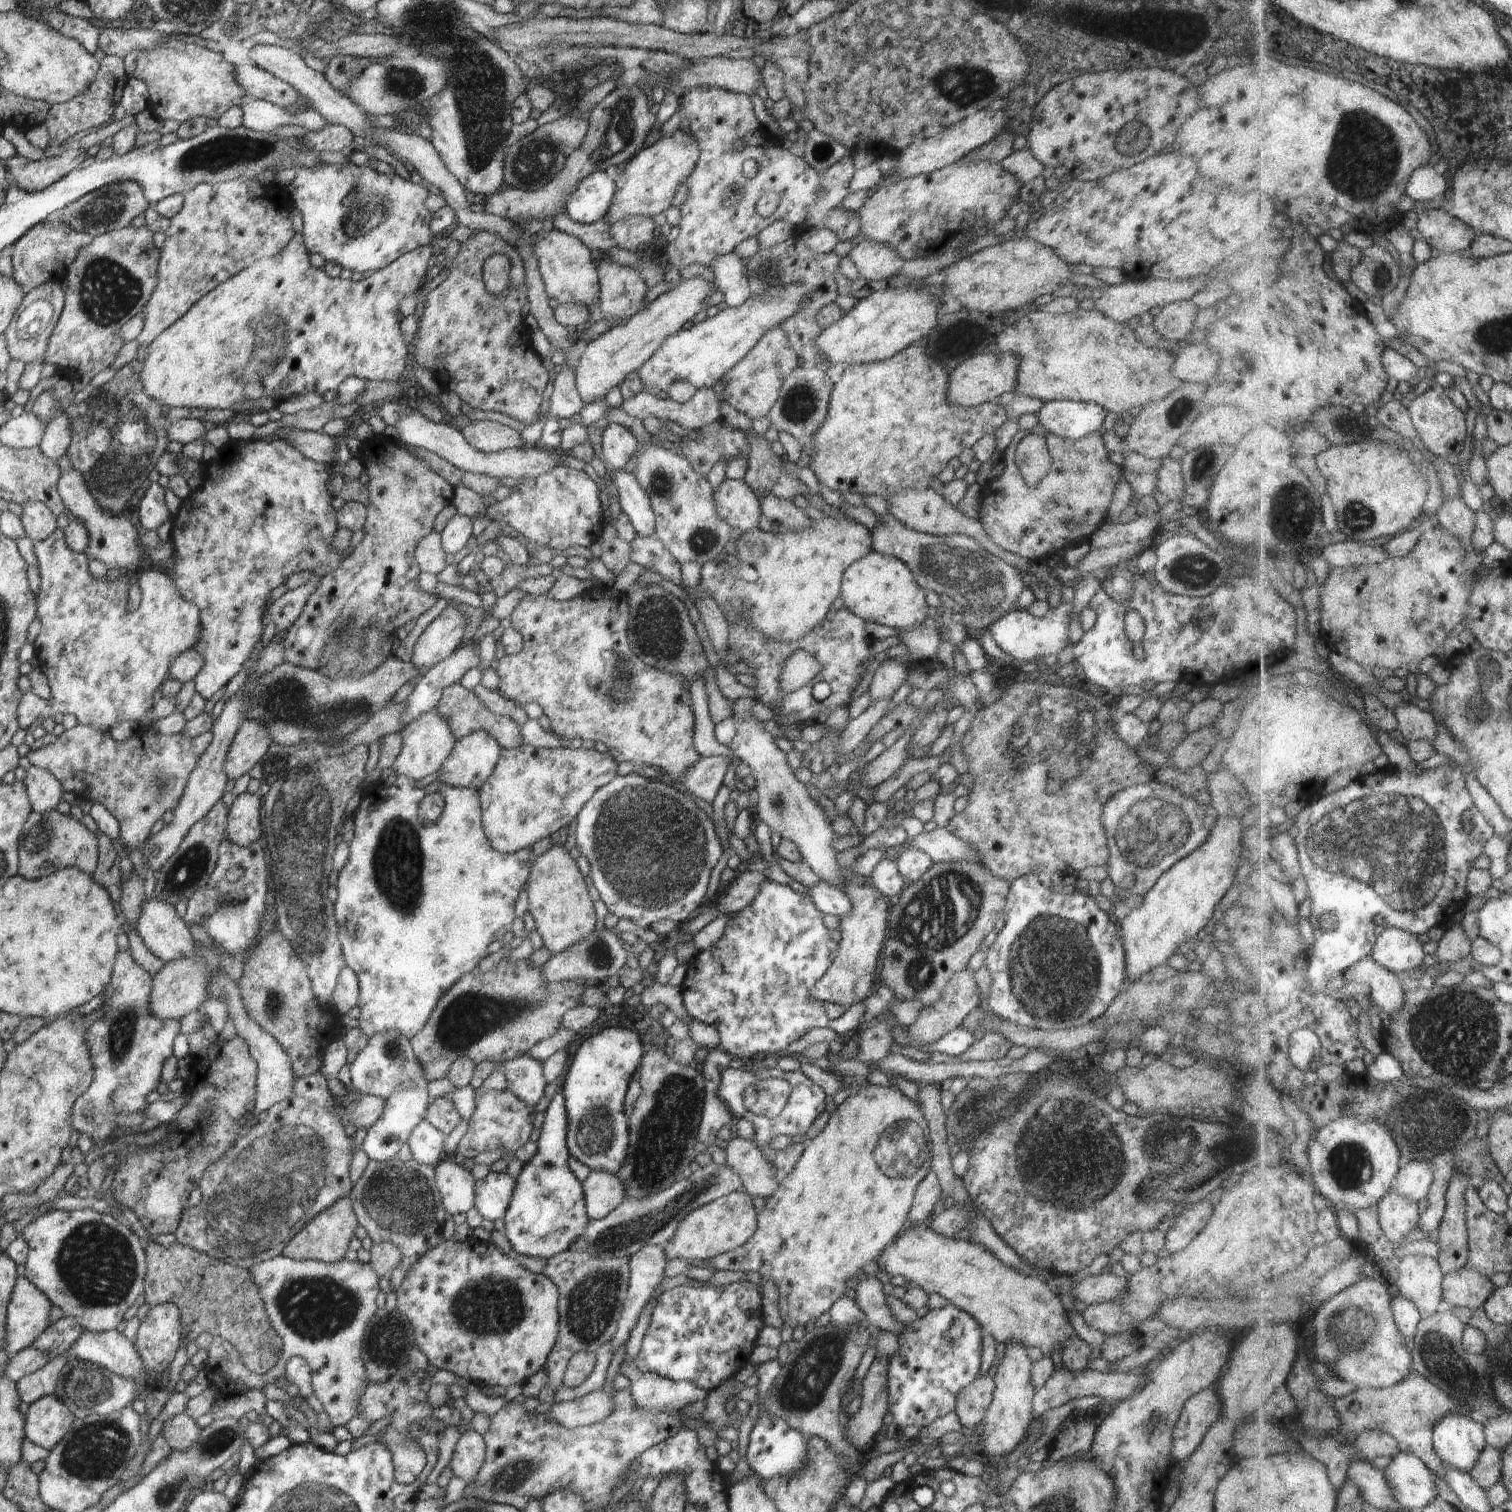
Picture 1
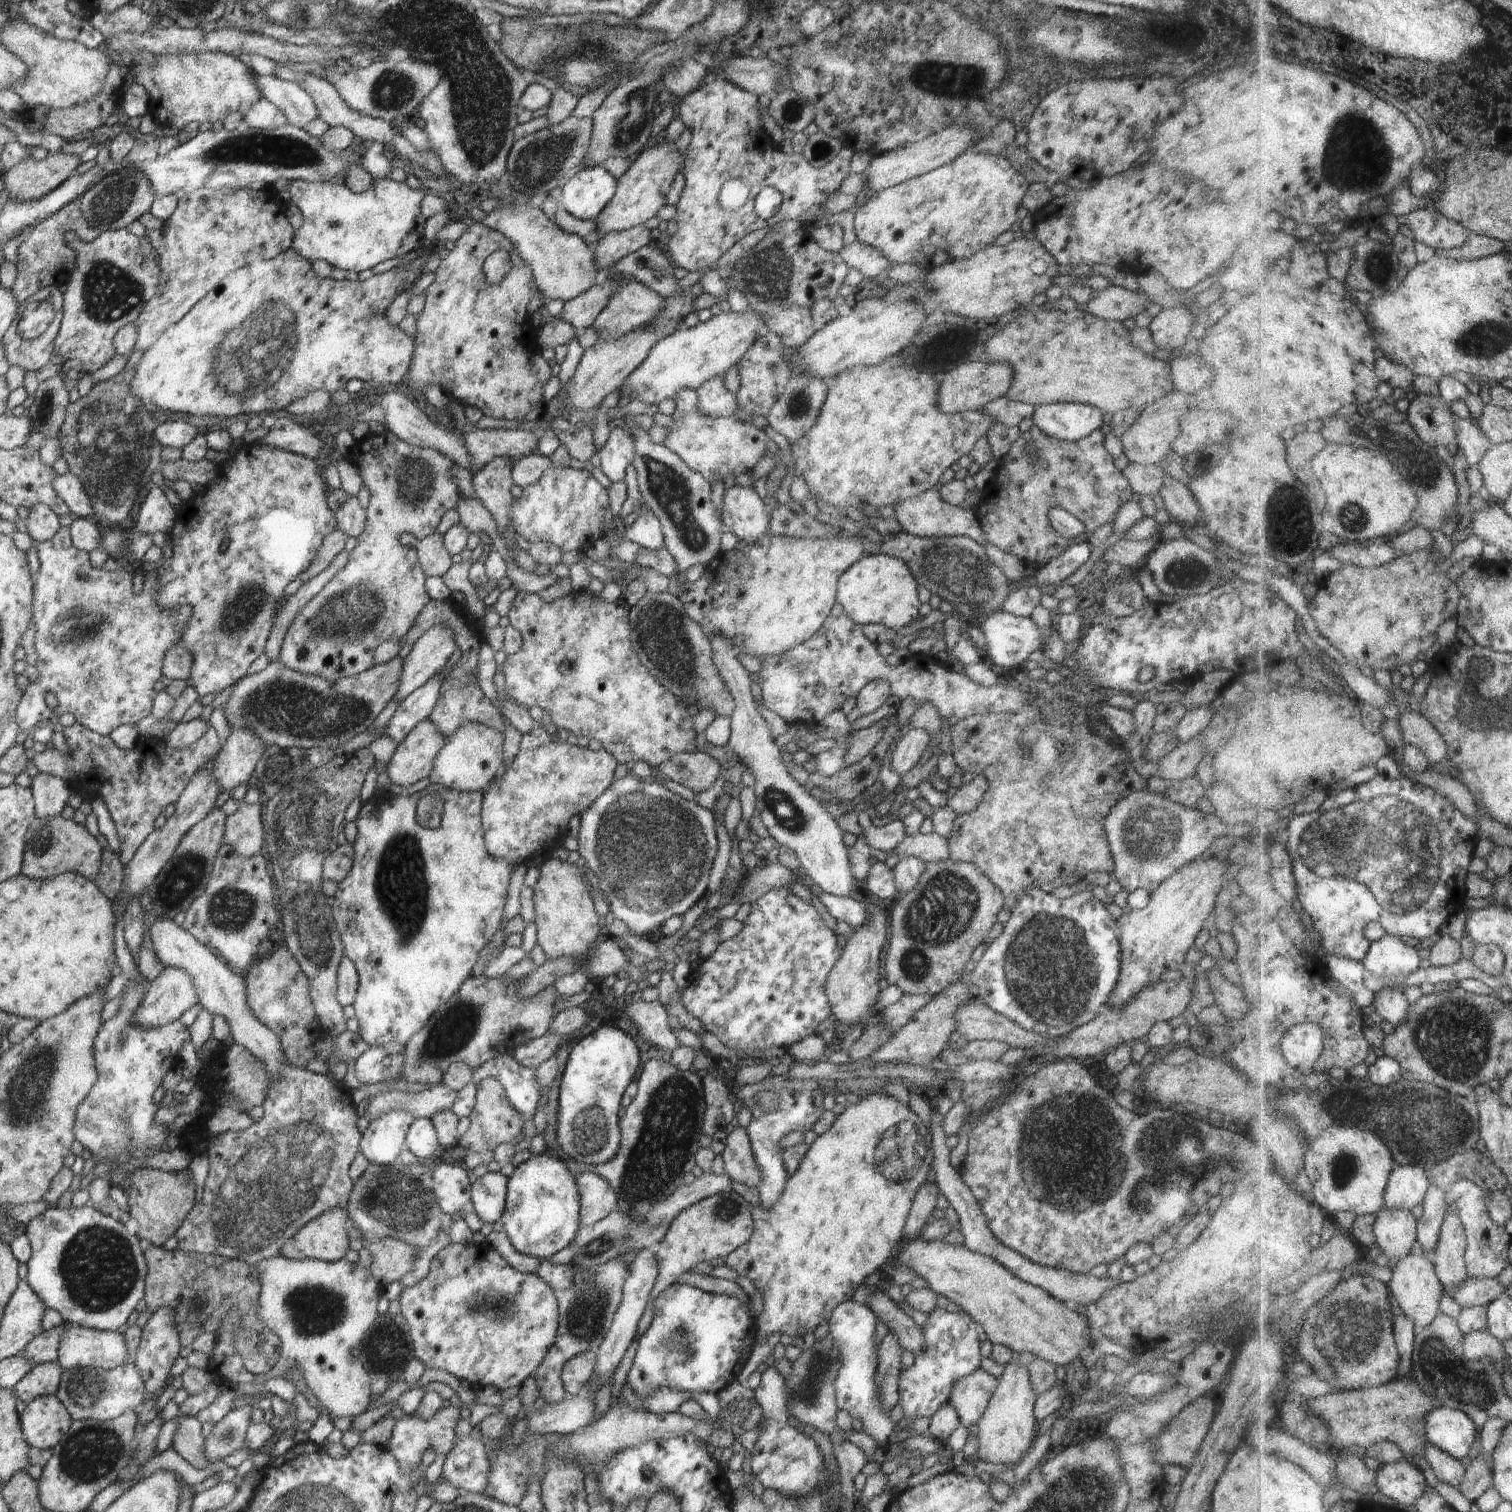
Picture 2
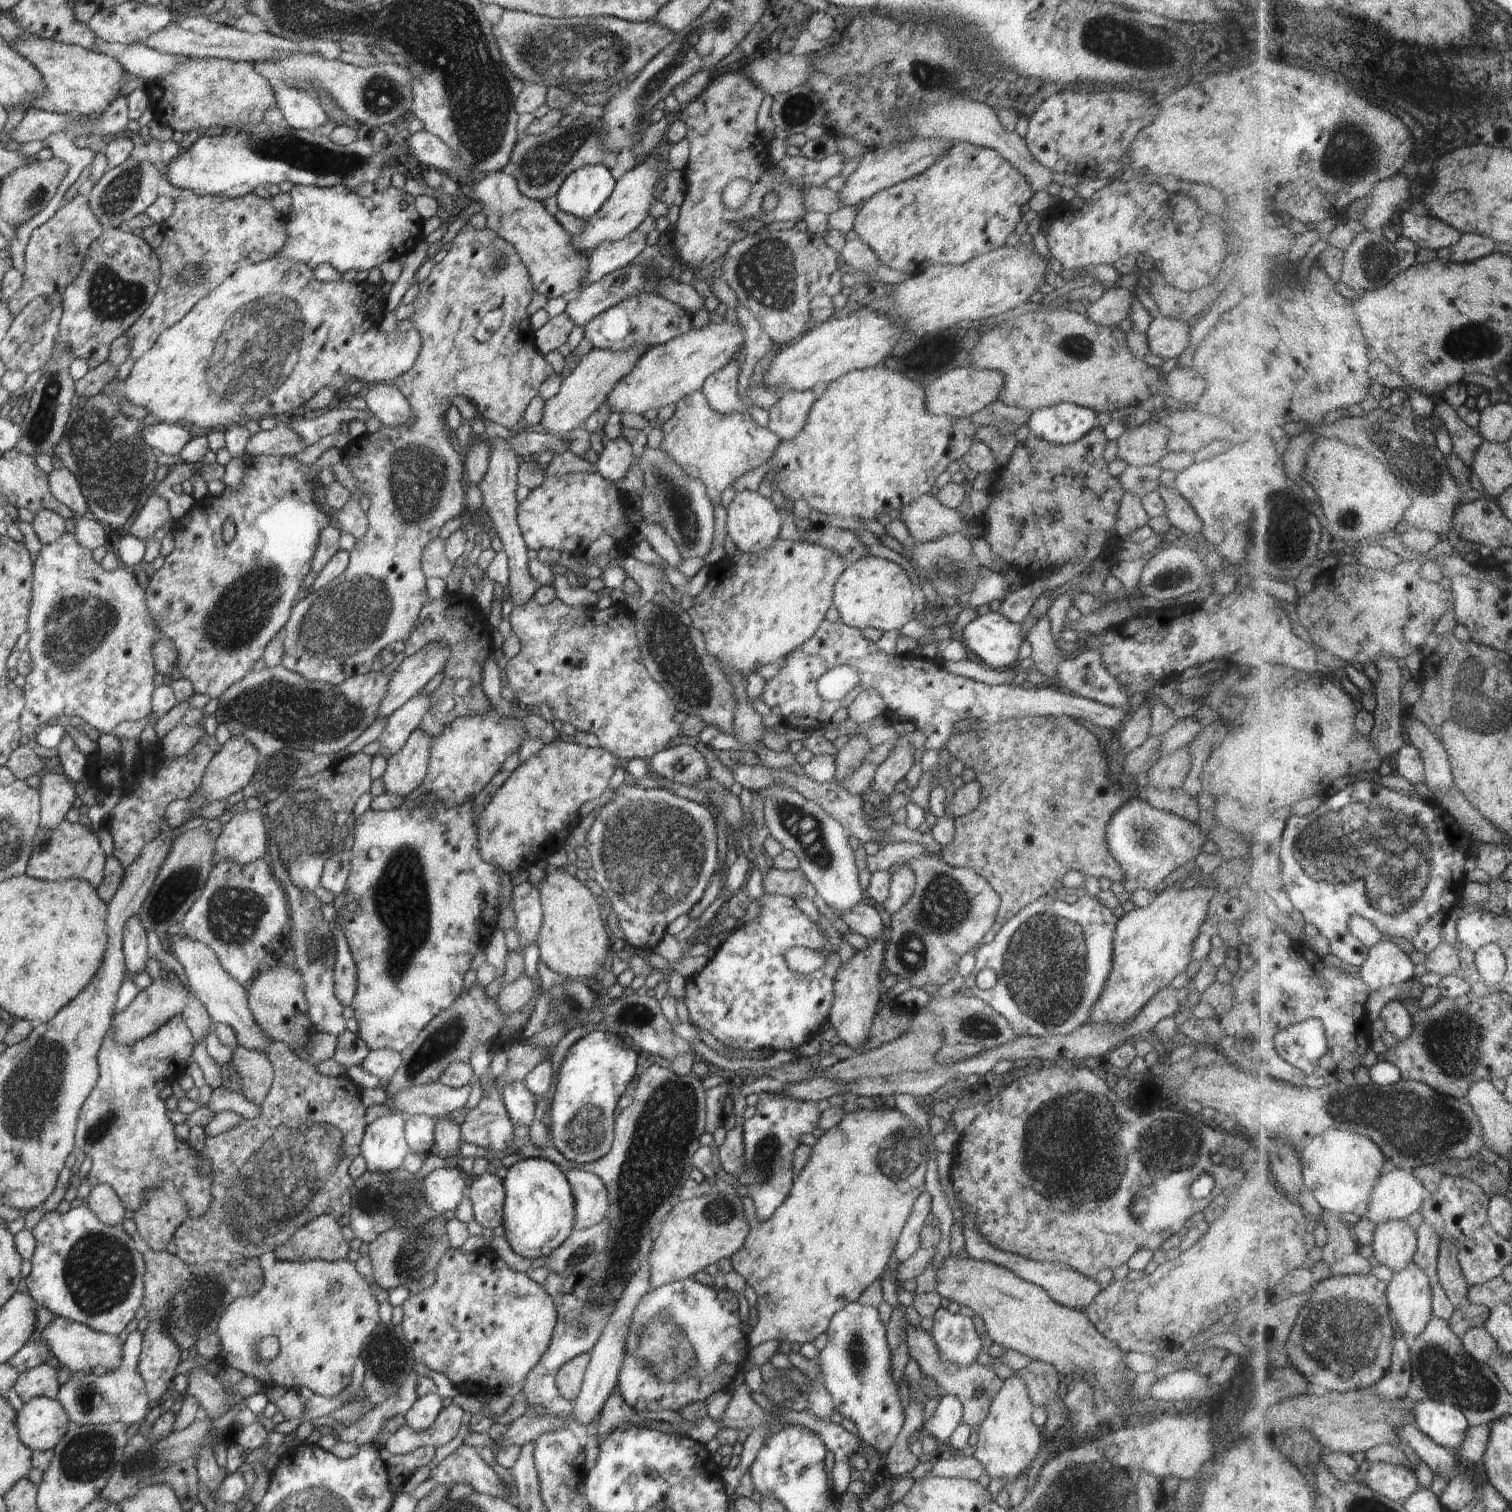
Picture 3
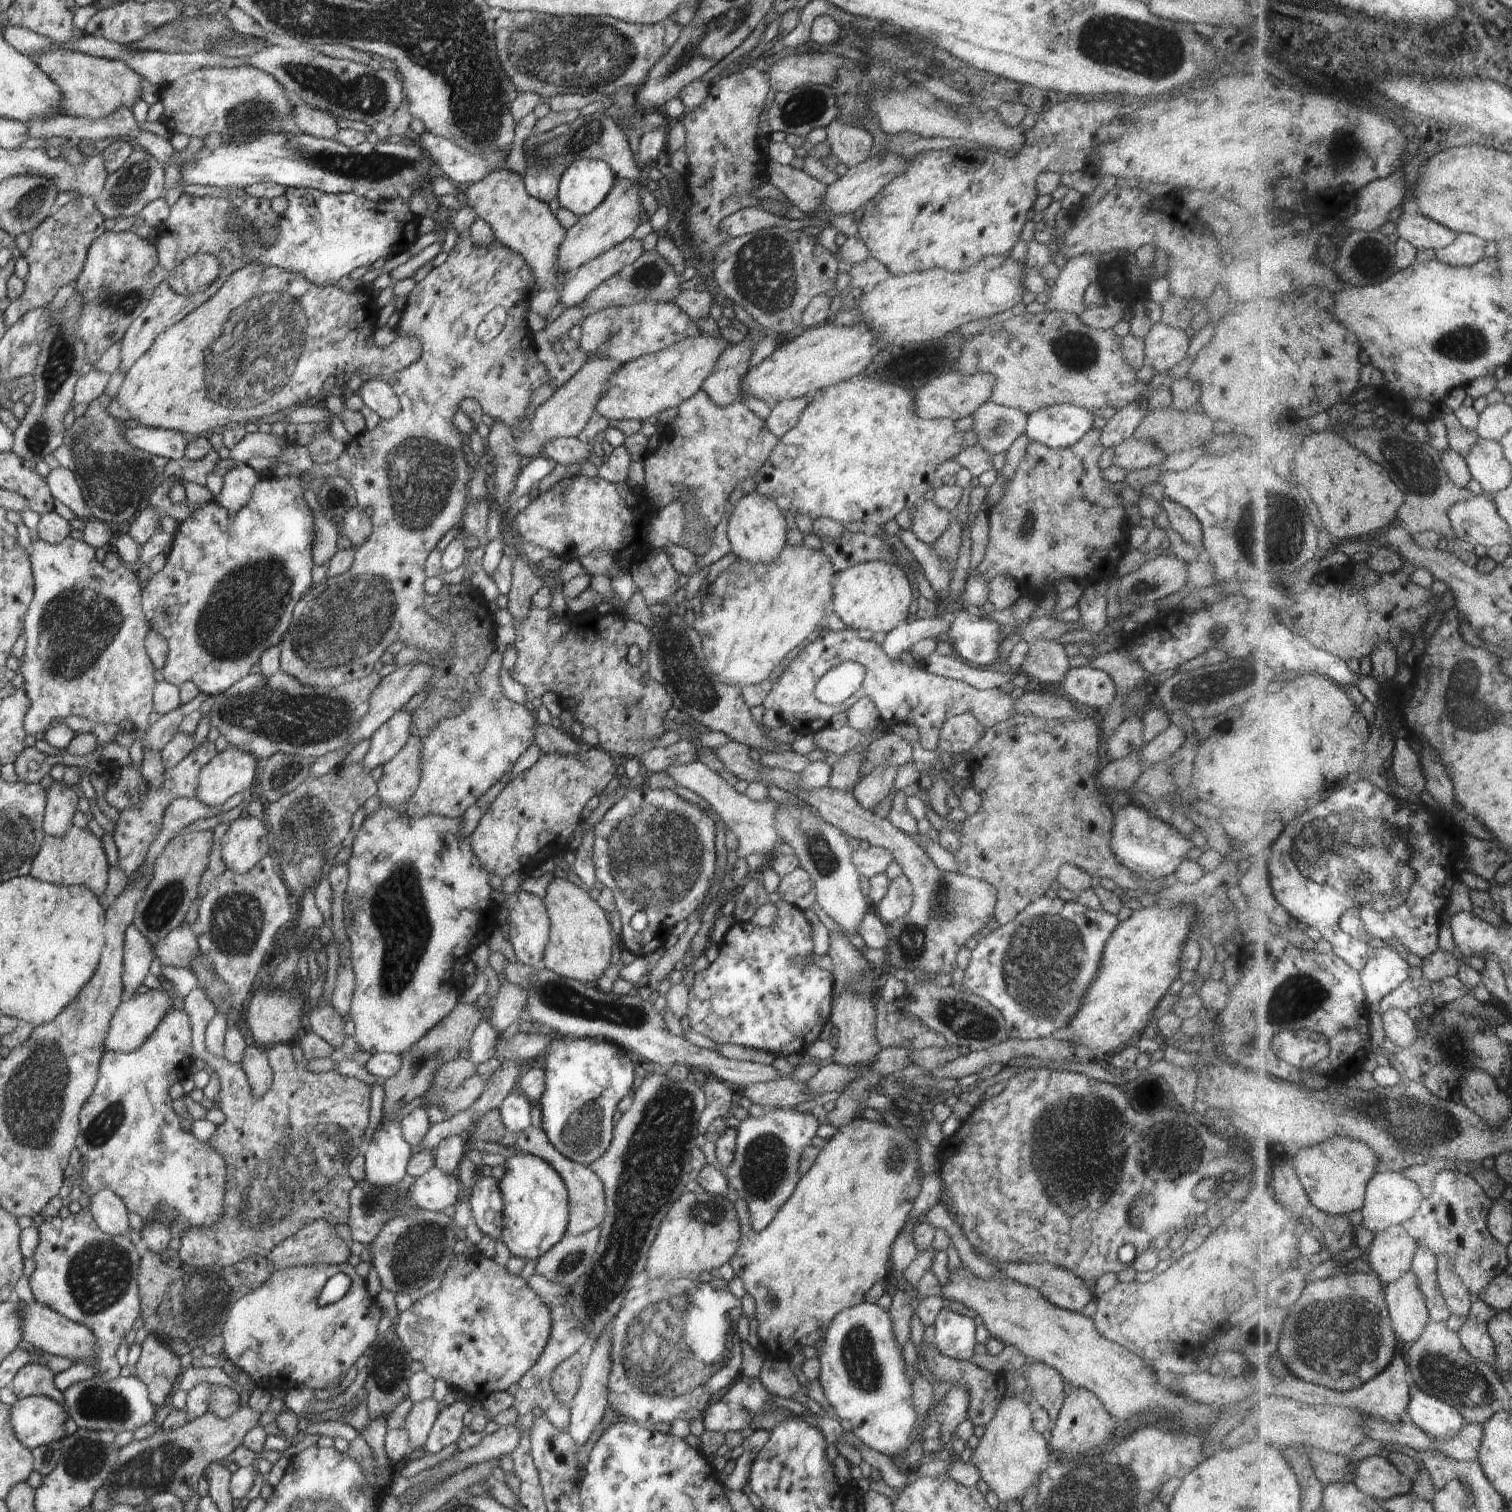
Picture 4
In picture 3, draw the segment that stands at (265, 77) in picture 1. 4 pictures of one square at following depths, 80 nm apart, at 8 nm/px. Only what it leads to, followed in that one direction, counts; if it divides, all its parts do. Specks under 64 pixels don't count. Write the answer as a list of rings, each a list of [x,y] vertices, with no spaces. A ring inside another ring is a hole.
[[[285,85],[282,88],[273,89],[276,106],[281,110],[283,117],[290,127],[309,130],[314,132],[320,126],[324,126],[329,120],[319,102],[306,91],[301,91],[298,87]]]

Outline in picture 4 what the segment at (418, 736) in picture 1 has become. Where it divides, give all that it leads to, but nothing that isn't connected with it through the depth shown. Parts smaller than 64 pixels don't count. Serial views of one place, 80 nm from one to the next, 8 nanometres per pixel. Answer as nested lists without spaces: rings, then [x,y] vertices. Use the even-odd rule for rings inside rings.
[[[411,734],[406,746],[383,766],[383,775],[377,782],[382,804],[390,804],[390,808],[397,810],[398,805],[414,796],[421,779],[421,752],[421,739]]]

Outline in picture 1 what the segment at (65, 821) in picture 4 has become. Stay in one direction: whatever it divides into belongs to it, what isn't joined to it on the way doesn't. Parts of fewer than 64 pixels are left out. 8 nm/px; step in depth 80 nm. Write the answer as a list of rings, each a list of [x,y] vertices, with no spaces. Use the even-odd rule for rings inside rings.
[[[31,764],[23,779],[32,808],[37,813],[54,810],[62,798],[61,784],[47,770]]]

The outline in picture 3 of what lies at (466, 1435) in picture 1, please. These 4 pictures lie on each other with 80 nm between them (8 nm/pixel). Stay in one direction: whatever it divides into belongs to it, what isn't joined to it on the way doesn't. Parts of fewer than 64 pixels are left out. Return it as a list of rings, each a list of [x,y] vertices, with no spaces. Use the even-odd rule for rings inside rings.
[[[462,1443],[440,1462],[429,1475],[440,1485],[468,1484],[477,1493],[503,1498],[500,1477],[480,1456],[479,1448]]]

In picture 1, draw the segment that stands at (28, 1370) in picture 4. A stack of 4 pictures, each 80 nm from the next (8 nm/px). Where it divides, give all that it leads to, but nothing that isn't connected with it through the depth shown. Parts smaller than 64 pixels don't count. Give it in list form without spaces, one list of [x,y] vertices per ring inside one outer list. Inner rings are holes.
[[[63,1352],[48,1361],[48,1364],[45,1364],[41,1369],[23,1376],[18,1382],[15,1382],[20,1400],[31,1405],[39,1398],[54,1395],[55,1386],[60,1376],[59,1372],[68,1359],[69,1352]]]

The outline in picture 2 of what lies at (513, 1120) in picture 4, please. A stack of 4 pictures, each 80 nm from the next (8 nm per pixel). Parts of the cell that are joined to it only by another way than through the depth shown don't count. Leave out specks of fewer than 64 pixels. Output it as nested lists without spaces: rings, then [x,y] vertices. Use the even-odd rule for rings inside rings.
[[[496,1055],[473,1069],[472,1081],[476,1086],[487,1077],[497,1078],[524,1120],[533,1118],[540,1100],[540,1088],[535,1068],[522,1066],[510,1055]]]

